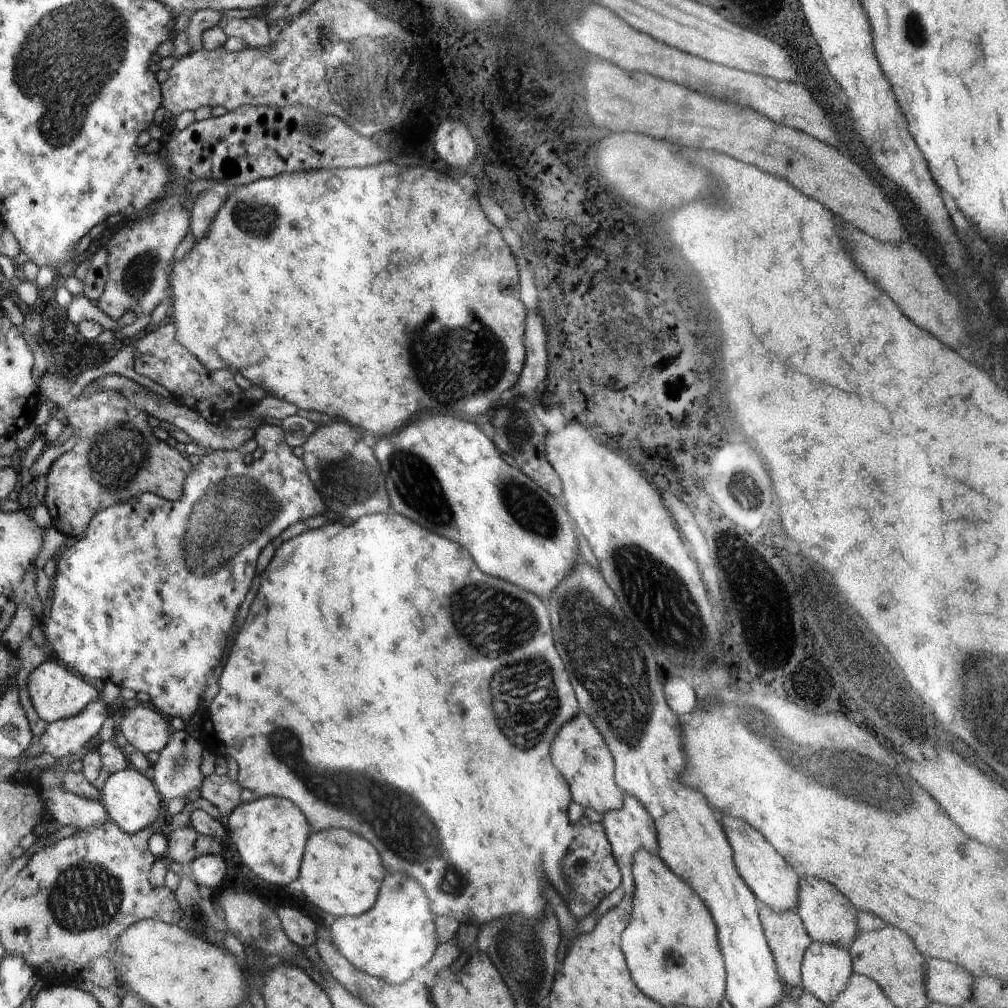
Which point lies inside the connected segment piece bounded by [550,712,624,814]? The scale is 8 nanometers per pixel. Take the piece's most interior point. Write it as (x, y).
(579, 752)

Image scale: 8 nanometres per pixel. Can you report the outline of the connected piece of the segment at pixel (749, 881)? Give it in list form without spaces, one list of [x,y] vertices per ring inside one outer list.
[[[724,814],[719,815],[719,820],[732,846],[735,867],[760,905],[768,905],[776,912],[796,909],[800,877],[788,861],[784,860],[784,857],[760,834],[760,831],[745,820]]]

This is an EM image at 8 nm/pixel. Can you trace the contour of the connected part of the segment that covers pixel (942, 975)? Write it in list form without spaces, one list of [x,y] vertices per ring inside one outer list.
[[[927,957],[924,961],[925,991],[930,1001],[951,1007],[971,1000],[974,977],[960,965]]]

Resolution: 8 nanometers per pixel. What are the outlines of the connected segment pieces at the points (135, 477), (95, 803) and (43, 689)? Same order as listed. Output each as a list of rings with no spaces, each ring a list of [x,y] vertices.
[[[63,370],[61,375],[55,372],[48,373],[45,381],[46,387],[44,387],[44,395],[47,400],[52,401],[55,407],[65,410],[66,425],[72,426],[74,428],[72,435],[78,436],[72,450],[59,456],[51,464],[46,474],[47,489],[43,504],[50,513],[51,526],[67,537],[76,537],[87,530],[92,516],[113,504],[128,500],[130,496],[154,493],[170,502],[180,500],[183,484],[194,465],[176,448],[156,437],[156,432],[152,432],[152,426],[147,421],[153,416],[136,408],[118,391],[92,393],[91,384],[88,384],[76,399],[69,393],[70,387],[66,382],[67,375],[67,370]]]
[[[43,787],[39,791],[47,805],[46,811],[62,826],[71,824],[85,831],[109,818],[107,809],[98,799],[79,797],[62,787]]]
[[[47,660],[28,675],[27,687],[38,716],[47,723],[79,715],[88,704],[98,698],[98,692],[84,678],[72,674],[56,662]]]

